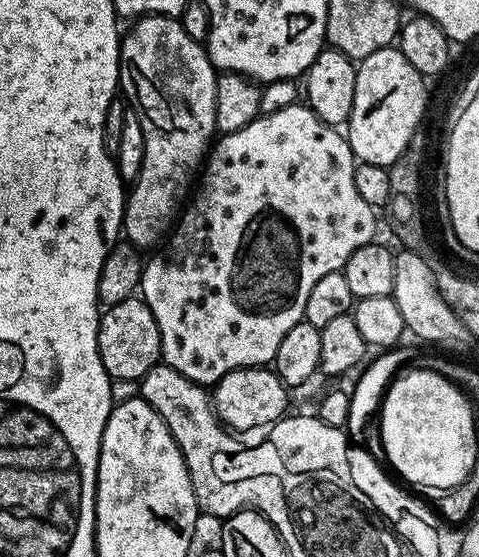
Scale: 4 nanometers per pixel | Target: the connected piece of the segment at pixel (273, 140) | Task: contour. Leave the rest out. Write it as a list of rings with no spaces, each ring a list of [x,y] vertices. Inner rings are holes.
[[[304,103],[284,105],[273,113],[267,113],[254,118],[249,125],[238,131],[223,134],[211,146],[199,174],[198,184],[166,238],[166,244],[163,246],[164,257],[149,256],[144,266],[144,274],[140,276],[139,292],[142,294],[142,300],[148,304],[150,311],[154,311],[154,319],[158,319],[163,364],[174,367],[174,371],[186,375],[186,379],[205,387],[215,386],[217,381],[235,369],[264,367],[275,362],[282,335],[286,335],[290,327],[304,320],[306,298],[310,295],[314,283],[318,283],[322,275],[341,272],[350,255],[354,255],[358,247],[373,244],[375,238],[372,236],[376,233],[377,210],[370,203],[366,203],[362,195],[358,195],[358,187],[354,183],[354,171],[358,162],[352,155],[347,136],[339,128],[318,119],[314,110]]]

